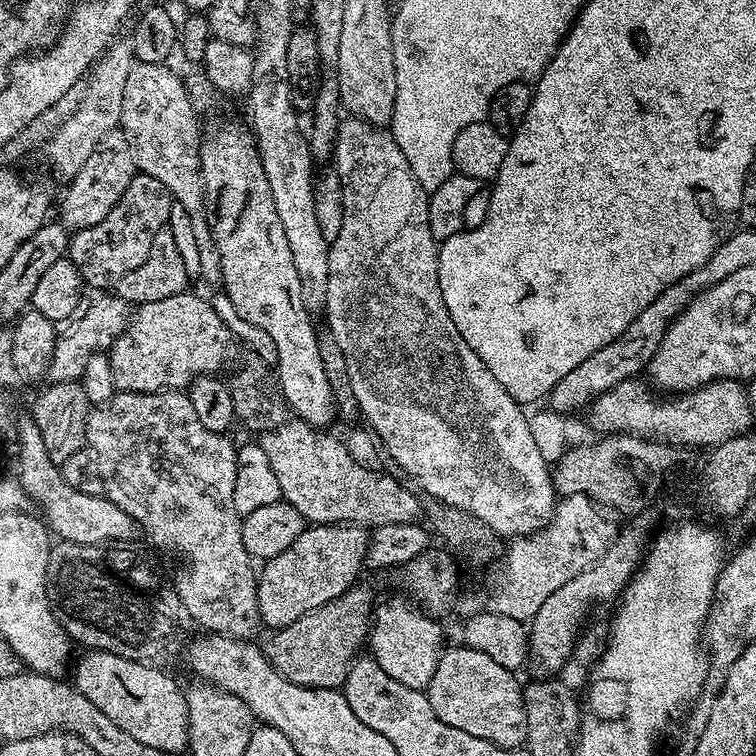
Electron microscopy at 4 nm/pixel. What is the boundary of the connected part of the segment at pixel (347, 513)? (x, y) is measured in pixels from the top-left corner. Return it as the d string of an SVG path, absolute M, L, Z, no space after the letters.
M288 418L284 424L278 426L276 429L263 433L258 440L260 448L266 454L266 459L269 460L270 466L274 469L274 474L278 477L278 486L280 487L282 500L292 506L294 510L298 510L298 514L304 517L309 525L350 524L355 522L360 526L379 526L381 524L414 524L421 519L419 500L414 498L414 496L406 490L406 486L396 481L392 474L386 474L386 476L383 476L380 472L371 472L366 465L359 464L359 462L352 457L351 450L348 449L338 437L327 436L328 434L327 431L314 428L311 424L307 424L305 420Z

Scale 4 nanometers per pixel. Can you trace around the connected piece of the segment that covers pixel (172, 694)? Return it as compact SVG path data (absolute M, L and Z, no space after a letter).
M88 650L76 664L74 687L118 730L126 730L130 738L138 738L142 746L162 750L165 754L184 752L188 747L188 707L186 692L168 672L155 668L155 663L142 660L131 660L115 656L109 652Z

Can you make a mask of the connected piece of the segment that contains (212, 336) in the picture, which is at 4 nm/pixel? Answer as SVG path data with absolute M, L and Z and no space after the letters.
M186 290L182 294L174 294L174 298L162 298L162 302L146 302L135 309L134 315L129 319L124 328L124 333L113 342L112 347L108 349L106 355L109 360L111 373L113 375L113 386L116 392L167 392L169 390L184 390L192 381L200 376L211 376L220 374L220 371L228 364L228 359L232 356L232 344L234 337L228 328L218 318L218 314L212 309L211 303L207 299L195 296L192 290Z

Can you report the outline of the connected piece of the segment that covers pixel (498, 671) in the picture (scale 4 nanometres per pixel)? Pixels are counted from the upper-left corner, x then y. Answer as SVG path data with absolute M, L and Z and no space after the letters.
M467 646L459 647L445 647L438 658L438 670L434 670L434 678L430 678L428 683L426 691L430 706L434 706L434 714L438 714L438 718L442 718L446 726L454 726L454 730L466 730L466 734L474 734L474 738L482 738L503 748L521 747L528 739L528 731L524 690L521 681L516 681L517 673L506 666L498 666L498 662L492 661L479 650Z

